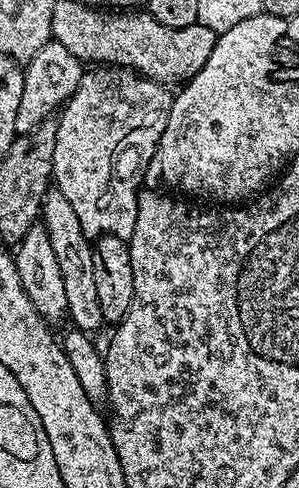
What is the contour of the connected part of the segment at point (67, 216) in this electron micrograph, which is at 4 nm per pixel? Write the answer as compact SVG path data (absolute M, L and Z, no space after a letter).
M51 187L43 197L41 210L41 225L44 225L45 235L49 243L53 243L53 255L57 255L57 263L61 266L61 280L65 283L65 299L67 300L67 317L70 324L82 333L94 334L94 329L104 328L105 322L101 313L101 303L97 303L97 283L93 272L92 238L85 235L81 227L81 219L73 207L69 207L69 199L61 195L58 188Z

